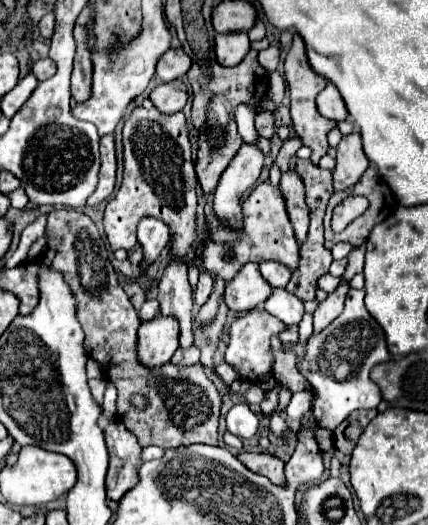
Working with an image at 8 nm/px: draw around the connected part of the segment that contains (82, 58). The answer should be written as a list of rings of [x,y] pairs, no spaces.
[[[86,26],[74,28],[76,38],[76,58],[74,58],[74,70],[72,70],[72,98],[76,102],[84,102],[90,98],[90,78],[92,78],[92,58],[88,48],[88,30]]]

